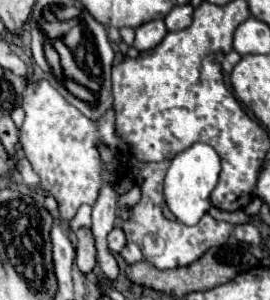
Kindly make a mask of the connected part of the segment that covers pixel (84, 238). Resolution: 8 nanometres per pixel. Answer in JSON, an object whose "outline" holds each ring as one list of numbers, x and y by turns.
{"outline":[[79,229,77,233,77,267,81,273,91,273,95,267,95,245,89,229]]}

